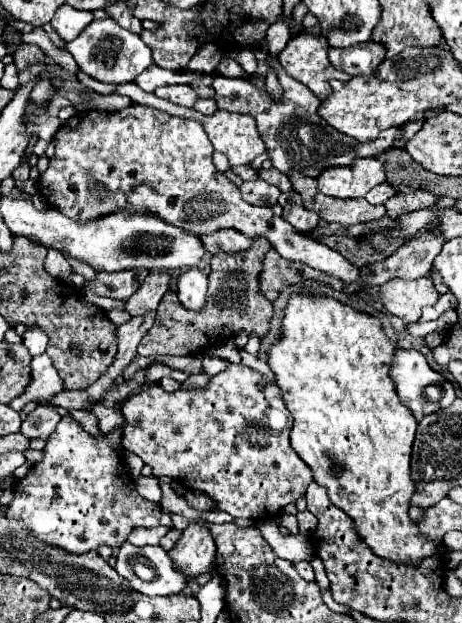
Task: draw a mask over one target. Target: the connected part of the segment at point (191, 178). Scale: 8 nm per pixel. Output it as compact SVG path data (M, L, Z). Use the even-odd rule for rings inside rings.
M132 104L120 112L100 112L100 110L78 112L64 126L60 126L54 144L56 152L50 158L48 170L40 174L36 190L46 198L46 202L52 208L66 214L68 218L90 222L94 218L102 218L102 214L112 214L122 210L130 214L148 212L198 238L202 234L212 234L214 230L234 228L248 238L264 236L272 244L272 248L280 252L282 258L304 262L316 270L340 278L344 284L358 282L360 270L352 266L346 258L342 258L340 252L328 248L322 242L314 242L304 234L298 234L282 216L274 216L268 206L252 206L242 200L238 186L232 184L222 172L214 168L212 164L214 148L204 132L202 122L198 120L170 116L166 112L142 104Z

